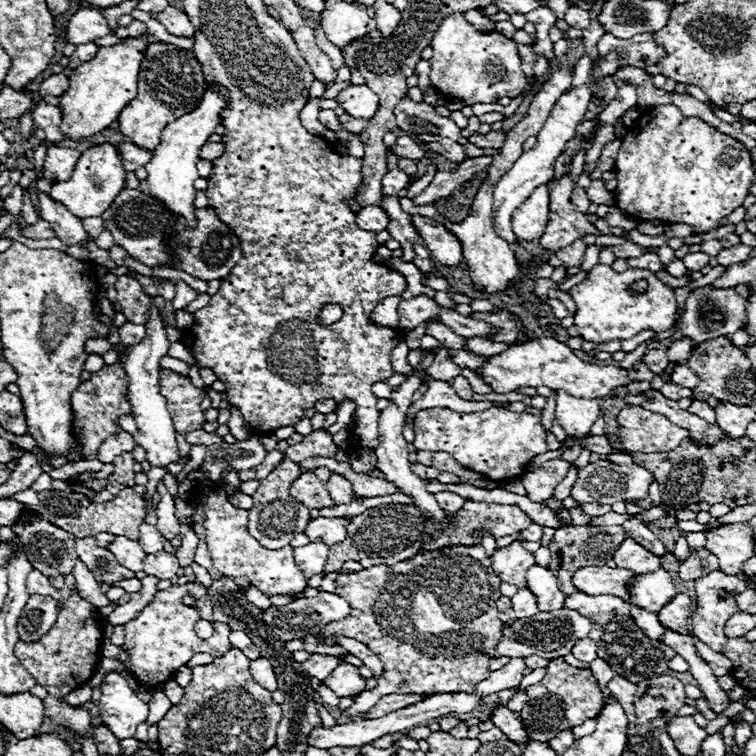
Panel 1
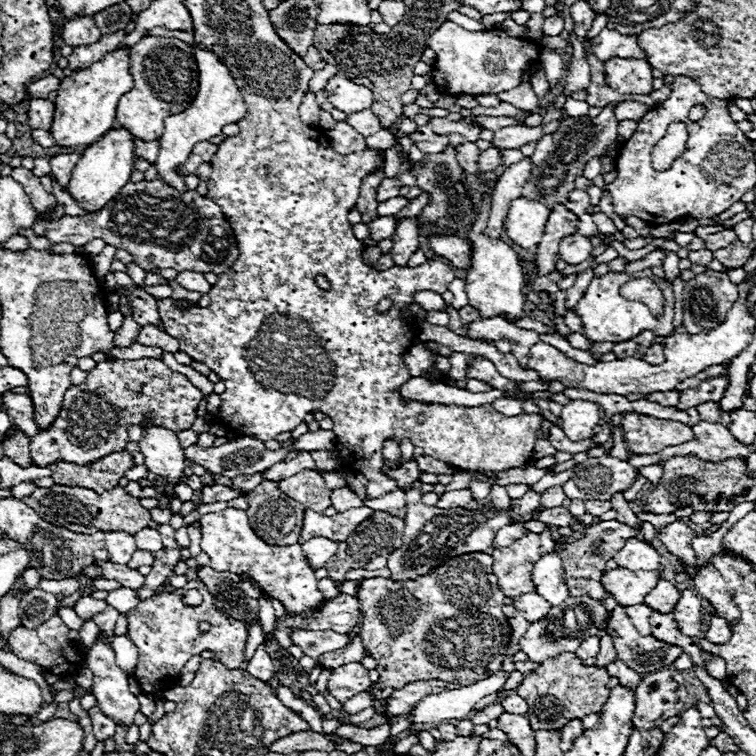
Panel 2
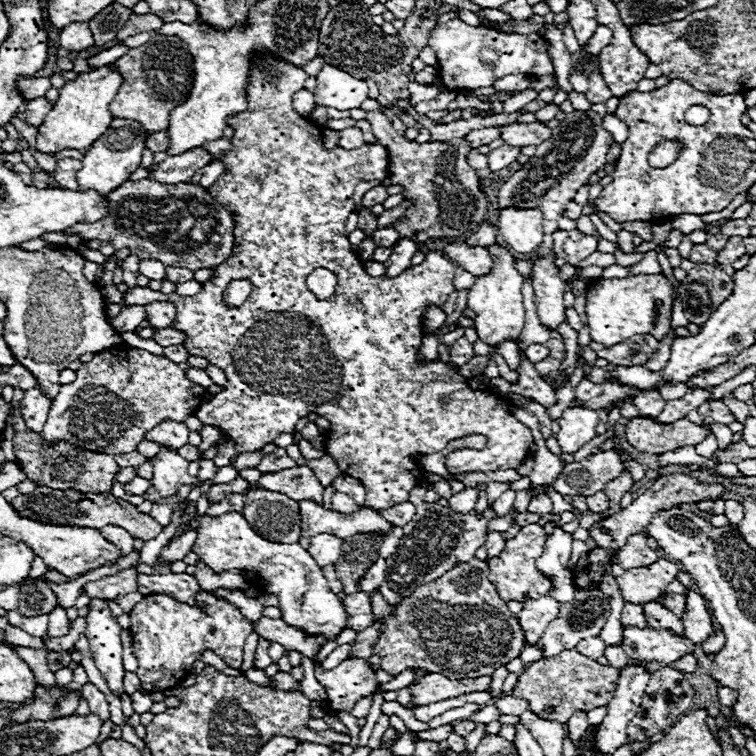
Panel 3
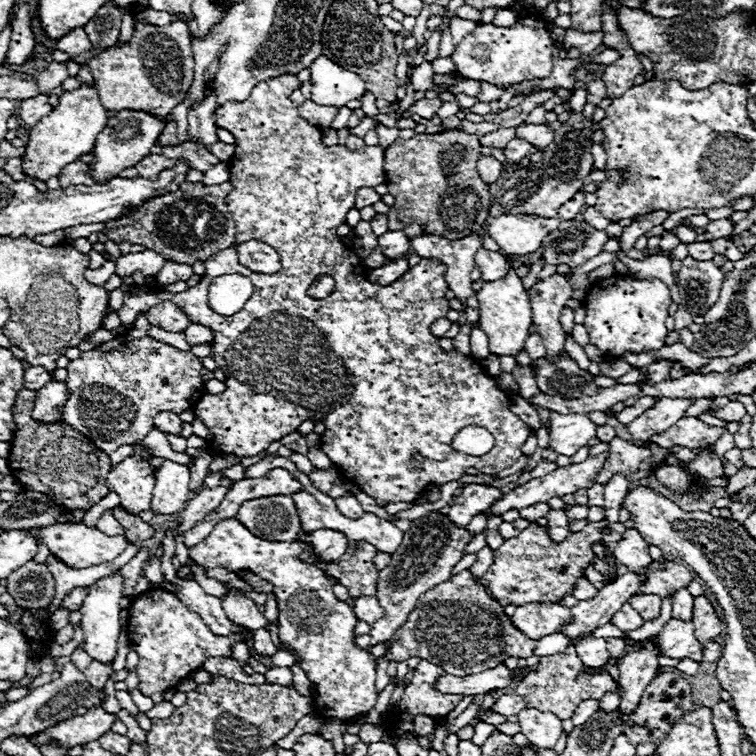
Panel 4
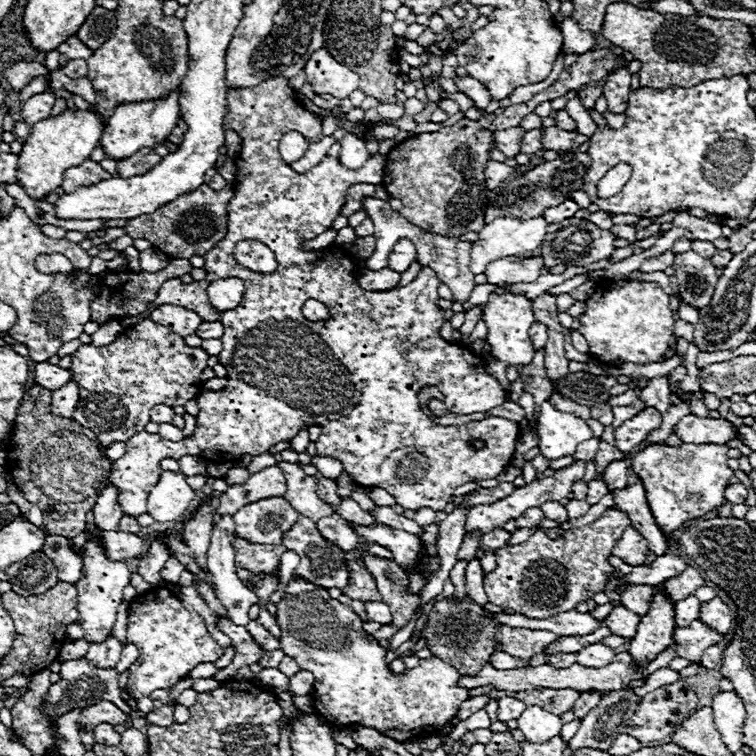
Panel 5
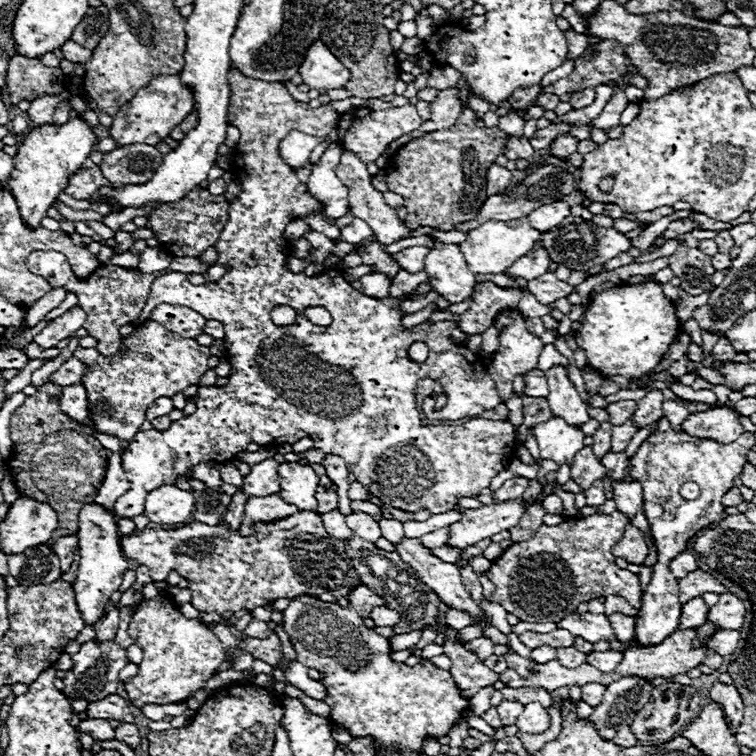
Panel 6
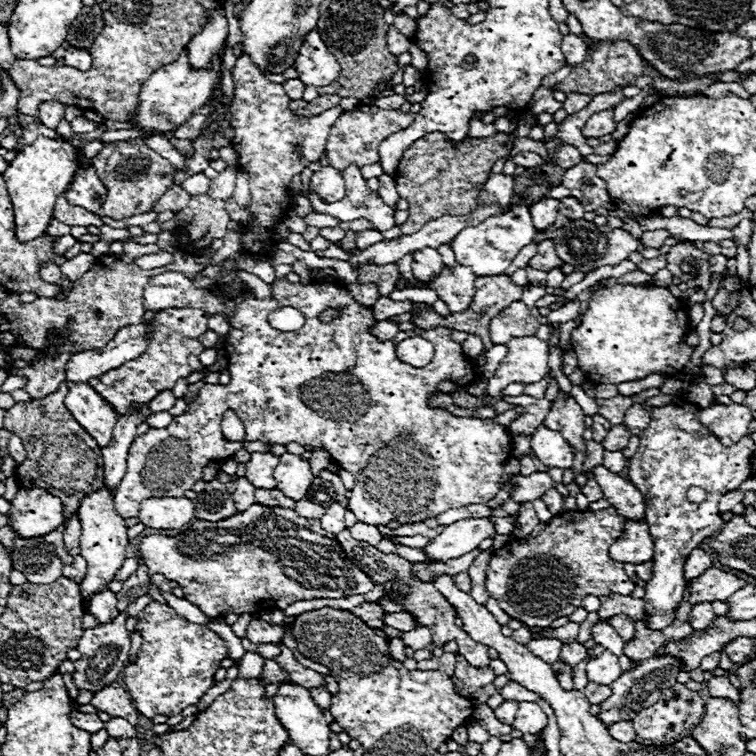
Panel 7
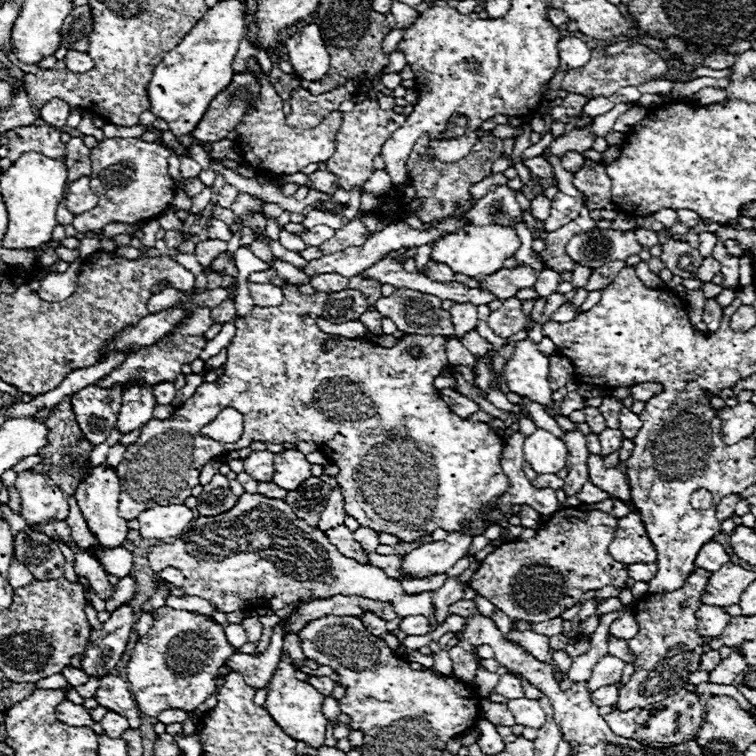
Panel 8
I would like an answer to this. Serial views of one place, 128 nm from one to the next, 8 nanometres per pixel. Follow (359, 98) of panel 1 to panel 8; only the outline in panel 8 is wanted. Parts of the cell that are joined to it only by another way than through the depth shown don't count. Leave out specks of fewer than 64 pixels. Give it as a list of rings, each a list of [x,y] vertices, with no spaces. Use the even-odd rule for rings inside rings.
[[[316,24],[302,26],[284,42],[284,46],[296,76],[312,82],[320,80],[328,72],[330,56],[326,52],[320,28]]]

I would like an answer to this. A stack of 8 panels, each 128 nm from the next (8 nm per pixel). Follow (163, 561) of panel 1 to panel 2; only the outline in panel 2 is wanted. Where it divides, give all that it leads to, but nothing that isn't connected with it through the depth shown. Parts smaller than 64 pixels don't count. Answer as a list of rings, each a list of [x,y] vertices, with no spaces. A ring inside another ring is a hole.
[[[136,550],[136,556],[132,556],[132,560],[128,562],[132,568],[140,568],[140,566],[144,566],[144,564],[148,564],[148,566],[152,566],[152,562],[154,562],[154,556],[150,554],[150,552],[146,552],[146,550]]]

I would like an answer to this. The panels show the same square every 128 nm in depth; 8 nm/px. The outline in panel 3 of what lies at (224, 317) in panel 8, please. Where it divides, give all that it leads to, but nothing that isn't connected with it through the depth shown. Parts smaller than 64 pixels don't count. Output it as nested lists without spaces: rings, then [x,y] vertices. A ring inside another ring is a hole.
[[[164,328],[164,330],[158,330],[154,336],[152,336],[160,346],[172,346],[172,344],[184,344],[186,336],[184,332],[180,330],[174,330],[174,328]]]

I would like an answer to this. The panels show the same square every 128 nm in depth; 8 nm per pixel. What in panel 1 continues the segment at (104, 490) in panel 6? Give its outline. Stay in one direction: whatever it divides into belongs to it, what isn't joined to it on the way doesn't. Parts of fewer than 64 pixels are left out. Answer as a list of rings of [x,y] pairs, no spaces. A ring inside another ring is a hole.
[[[116,536],[106,548],[116,556],[116,560],[120,560],[120,564],[124,564],[124,568],[132,572],[140,572],[144,568],[142,558],[146,554],[136,540],[130,540],[126,536]]]

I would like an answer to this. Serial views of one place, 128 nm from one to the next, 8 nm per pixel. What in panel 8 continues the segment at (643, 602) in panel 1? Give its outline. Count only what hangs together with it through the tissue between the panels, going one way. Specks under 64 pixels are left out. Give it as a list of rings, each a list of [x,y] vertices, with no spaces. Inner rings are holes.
[[[702,604],[696,610],[696,620],[698,620],[698,632],[706,640],[712,640],[724,632],[724,628],[730,622],[730,614],[726,614],[724,608],[712,608],[708,604]]]

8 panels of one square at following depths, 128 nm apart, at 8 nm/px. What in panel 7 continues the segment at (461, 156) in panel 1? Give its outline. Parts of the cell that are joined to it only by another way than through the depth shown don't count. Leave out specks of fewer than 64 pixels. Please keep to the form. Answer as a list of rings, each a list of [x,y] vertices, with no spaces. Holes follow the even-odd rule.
[[[490,174],[484,184],[478,204],[500,204],[500,208],[508,208],[514,202],[514,180],[506,174]]]

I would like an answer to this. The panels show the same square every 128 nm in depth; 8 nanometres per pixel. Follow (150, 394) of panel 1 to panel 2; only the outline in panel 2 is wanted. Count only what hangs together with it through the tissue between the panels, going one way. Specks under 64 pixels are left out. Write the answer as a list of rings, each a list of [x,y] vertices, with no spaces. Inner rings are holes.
[[[162,426],[144,428],[144,438],[138,444],[144,454],[144,466],[150,472],[166,478],[168,484],[184,482],[182,476],[186,470],[186,456],[172,430]]]

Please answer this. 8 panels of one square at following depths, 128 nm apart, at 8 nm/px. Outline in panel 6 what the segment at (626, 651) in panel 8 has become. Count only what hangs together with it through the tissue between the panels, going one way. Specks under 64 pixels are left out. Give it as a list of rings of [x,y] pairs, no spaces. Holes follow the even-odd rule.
[[[570,614],[558,622],[558,628],[568,628],[574,636],[582,636],[584,640],[596,644],[600,640],[608,640],[612,650],[620,650],[620,642],[616,640],[608,616],[604,614]]]

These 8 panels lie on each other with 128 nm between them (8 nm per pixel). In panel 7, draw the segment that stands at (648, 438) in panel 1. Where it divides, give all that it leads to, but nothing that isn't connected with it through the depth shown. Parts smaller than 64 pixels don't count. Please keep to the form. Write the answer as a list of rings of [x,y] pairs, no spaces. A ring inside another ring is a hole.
[[[716,404],[702,408],[698,412],[698,418],[712,434],[718,436],[724,446],[732,446],[748,434],[748,424],[754,420],[754,412],[744,404]]]

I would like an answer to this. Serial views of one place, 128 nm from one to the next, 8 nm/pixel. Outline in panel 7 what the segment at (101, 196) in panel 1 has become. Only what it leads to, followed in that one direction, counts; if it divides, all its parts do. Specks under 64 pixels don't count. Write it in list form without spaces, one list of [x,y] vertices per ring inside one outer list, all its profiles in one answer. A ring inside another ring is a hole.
[[[184,50],[178,56],[178,60],[156,70],[142,84],[138,114],[132,118],[132,122],[136,122],[140,128],[154,128],[158,134],[176,130],[188,120],[188,116],[194,116],[202,106],[208,104],[214,90],[220,86],[220,72],[222,72],[222,66],[218,58],[212,60],[212,68],[194,70],[188,60],[188,50]]]

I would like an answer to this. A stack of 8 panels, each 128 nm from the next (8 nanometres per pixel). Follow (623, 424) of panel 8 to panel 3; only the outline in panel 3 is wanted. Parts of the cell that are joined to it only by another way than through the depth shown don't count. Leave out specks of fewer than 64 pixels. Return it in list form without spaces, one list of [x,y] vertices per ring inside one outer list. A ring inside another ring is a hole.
[[[674,300],[671,312],[671,327],[685,326],[688,323],[689,321],[685,317],[684,308],[681,302],[675,302]],[[670,330],[668,334],[664,336],[664,340],[660,340],[658,352],[652,354],[652,358],[644,364],[650,372],[658,372],[660,368],[664,368],[664,366],[668,364],[668,358],[670,358],[670,344],[672,344],[674,338],[676,338],[676,334],[674,330]]]

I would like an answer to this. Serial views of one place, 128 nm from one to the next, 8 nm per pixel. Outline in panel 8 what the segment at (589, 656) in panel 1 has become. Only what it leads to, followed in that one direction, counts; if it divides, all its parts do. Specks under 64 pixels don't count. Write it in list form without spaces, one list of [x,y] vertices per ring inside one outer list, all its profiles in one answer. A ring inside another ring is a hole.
[[[604,656],[596,668],[592,670],[592,678],[588,680],[588,688],[596,690],[600,686],[608,686],[608,684],[618,684],[620,676],[624,670],[624,662],[616,656]]]

